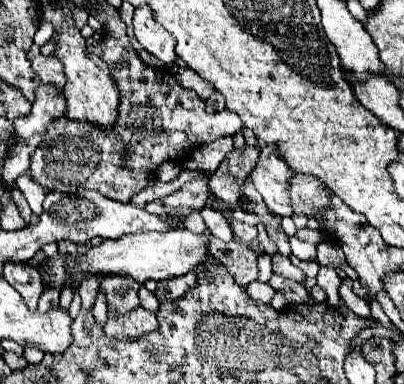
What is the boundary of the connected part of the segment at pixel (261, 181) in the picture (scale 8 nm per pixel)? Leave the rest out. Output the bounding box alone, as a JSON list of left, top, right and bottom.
[251,146,293,216]

